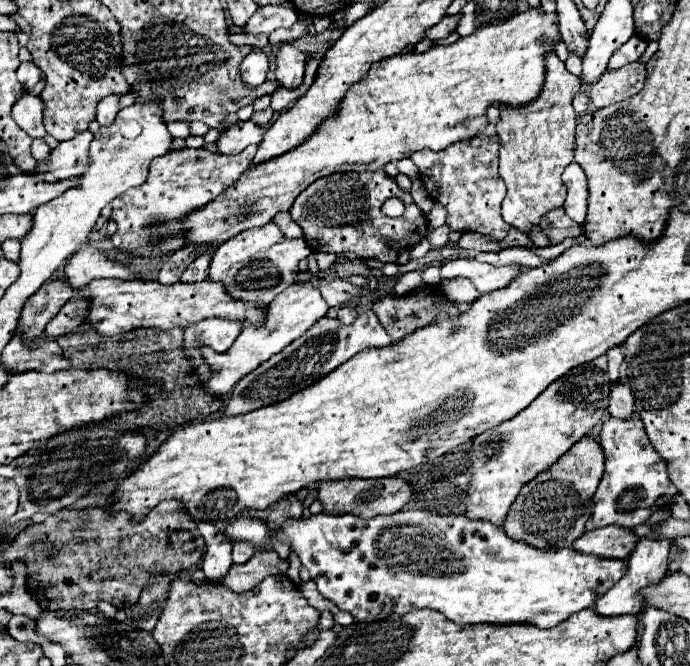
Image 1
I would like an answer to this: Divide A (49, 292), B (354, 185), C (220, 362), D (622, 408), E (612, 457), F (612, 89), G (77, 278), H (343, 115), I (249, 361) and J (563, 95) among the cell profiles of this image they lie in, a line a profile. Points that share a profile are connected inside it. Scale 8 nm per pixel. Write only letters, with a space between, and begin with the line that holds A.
A
B
C I
D
E
F
G
H
J

